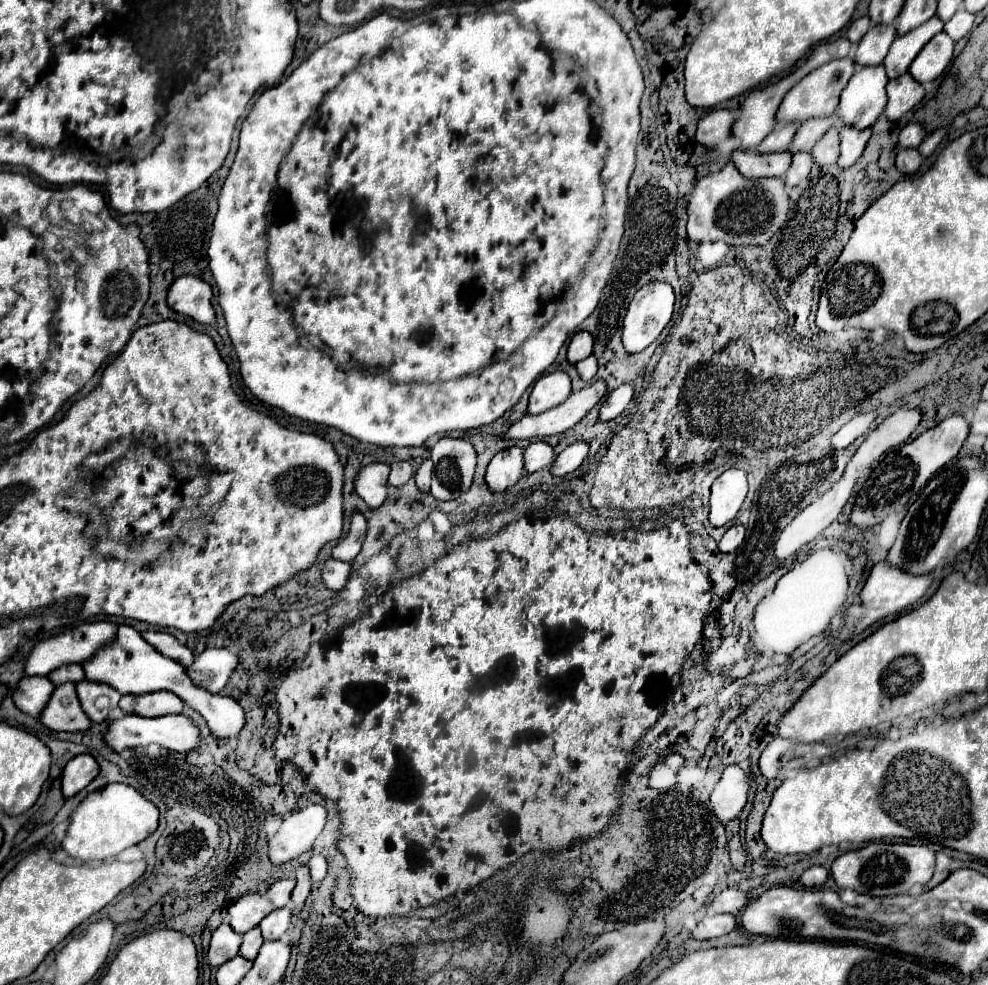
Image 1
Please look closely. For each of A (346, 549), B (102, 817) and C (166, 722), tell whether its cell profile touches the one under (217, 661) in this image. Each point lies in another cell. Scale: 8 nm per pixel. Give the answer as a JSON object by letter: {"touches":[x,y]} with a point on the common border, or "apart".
{"A":"apart","B":"apart","C":"apart"}

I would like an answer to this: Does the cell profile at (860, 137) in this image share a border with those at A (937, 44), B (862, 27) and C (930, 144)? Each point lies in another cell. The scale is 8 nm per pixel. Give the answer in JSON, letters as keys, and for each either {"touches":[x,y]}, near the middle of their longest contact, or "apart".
{"A":"apart","B":"apart","C":"apart"}

